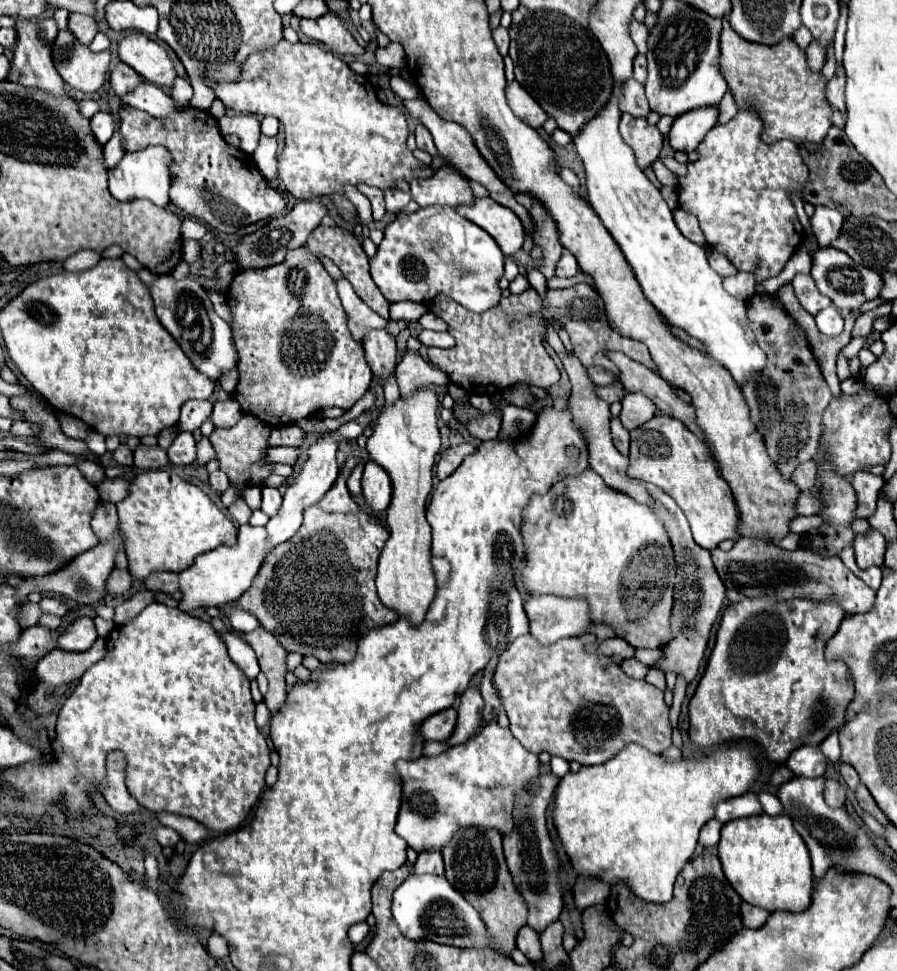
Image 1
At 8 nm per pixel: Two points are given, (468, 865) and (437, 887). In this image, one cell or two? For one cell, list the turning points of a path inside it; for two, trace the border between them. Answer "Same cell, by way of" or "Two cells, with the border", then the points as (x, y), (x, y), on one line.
Two cells, with the border (444, 877), (480, 914), (480, 919), (485, 923), (485, 928), (488, 930), (494, 945)

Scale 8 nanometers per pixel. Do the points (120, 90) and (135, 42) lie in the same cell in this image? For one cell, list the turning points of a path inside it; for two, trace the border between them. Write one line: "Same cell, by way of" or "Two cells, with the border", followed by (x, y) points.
Two cells, with the border (121, 61), (123, 61), (125, 64), (128, 64), (135, 72), (137, 72), (137, 74), (140, 74), (143, 78)

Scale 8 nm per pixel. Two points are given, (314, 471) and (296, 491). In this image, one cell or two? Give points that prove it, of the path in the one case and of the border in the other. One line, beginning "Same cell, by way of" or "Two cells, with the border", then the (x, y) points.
Same cell, by way of (306, 481)

